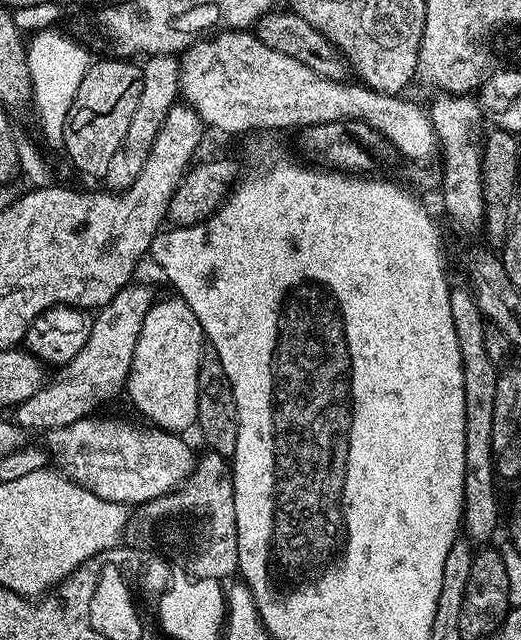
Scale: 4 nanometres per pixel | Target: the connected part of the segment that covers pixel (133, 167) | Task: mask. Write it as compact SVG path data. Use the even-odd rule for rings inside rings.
M175 55L150 56L142 64L142 98L138 98L138 110L134 110L134 118L130 118L130 130L126 130L126 138L122 146L110 161L110 170L102 177L103 183L113 193L119 194L127 190L142 174L146 166L146 158L150 148L154 146L154 138L158 138L158 130L162 122L166 122L166 114L178 103L180 96L180 62Z

